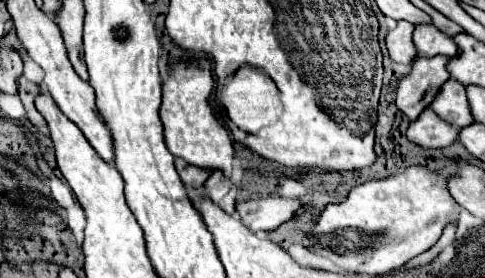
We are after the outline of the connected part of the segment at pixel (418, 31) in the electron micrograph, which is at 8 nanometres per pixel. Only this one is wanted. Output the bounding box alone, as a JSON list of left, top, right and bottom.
[414,24,456,56]

